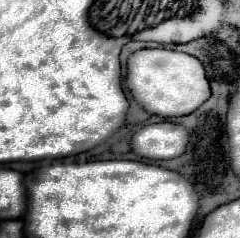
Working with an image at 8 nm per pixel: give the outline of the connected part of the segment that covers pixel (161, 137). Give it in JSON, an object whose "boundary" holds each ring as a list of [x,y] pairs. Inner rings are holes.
{"boundary":[[[177,123],[145,125],[131,139],[131,147],[137,155],[147,159],[175,159],[185,153],[189,145],[189,131]]]}

